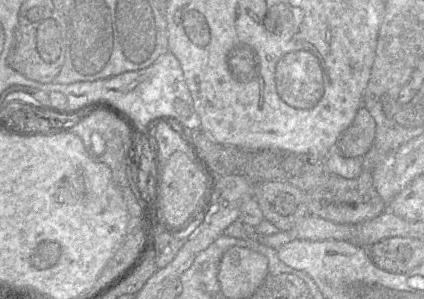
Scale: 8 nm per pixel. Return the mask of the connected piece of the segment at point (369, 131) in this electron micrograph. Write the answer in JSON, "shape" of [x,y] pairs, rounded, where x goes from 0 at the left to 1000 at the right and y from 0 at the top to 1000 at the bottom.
{"shape":[[[851,355],[830,411],[797,462],[792,505],[811,525],[856,525],[880,482],[884,441],[880,391]]]}

